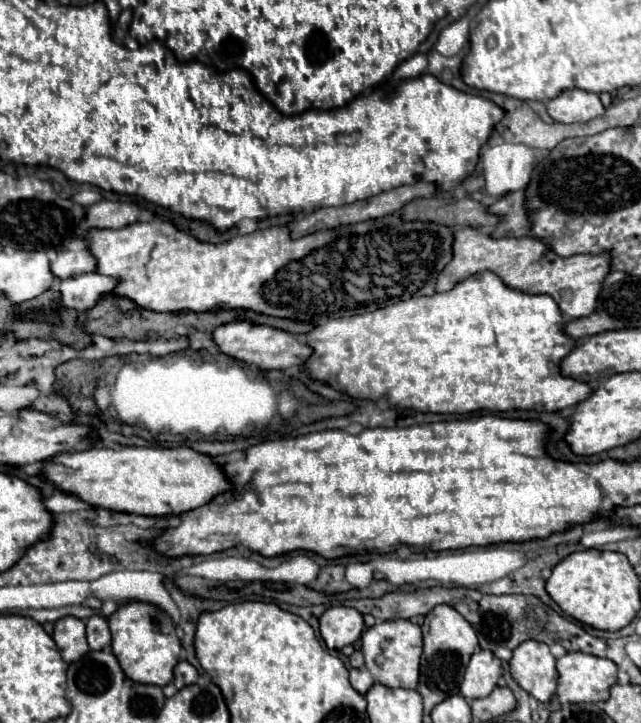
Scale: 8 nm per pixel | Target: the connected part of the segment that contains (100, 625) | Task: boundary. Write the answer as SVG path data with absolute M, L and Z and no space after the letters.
M92 615L86 623L86 635L90 649L104 649L110 645L110 629L108 621L102 615Z

